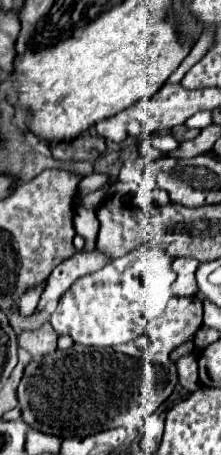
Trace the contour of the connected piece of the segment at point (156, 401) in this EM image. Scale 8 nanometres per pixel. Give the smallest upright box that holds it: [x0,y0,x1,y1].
[18,297,202,439]

